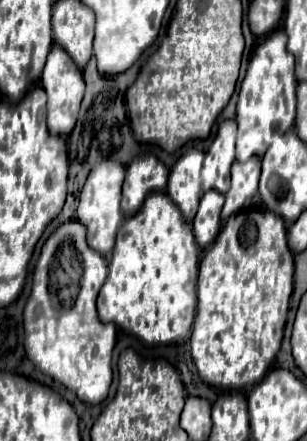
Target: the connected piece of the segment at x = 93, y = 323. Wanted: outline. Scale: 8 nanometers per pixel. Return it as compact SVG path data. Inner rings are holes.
M67 221L45 241L33 269L33 285L23 311L23 327L25 353L29 361L41 373L75 391L83 403L97 405L107 397L111 387L111 351L115 347L118 331L113 323L103 323L95 309L97 293L107 277L107 259L87 245L86 234L87 228L82 223ZM63 241L73 243L83 267L81 273L85 275L85 283L79 283L83 281L79 275L75 275L75 279L65 275L65 271L71 271L71 267L59 267L63 257L59 255L57 243Z

